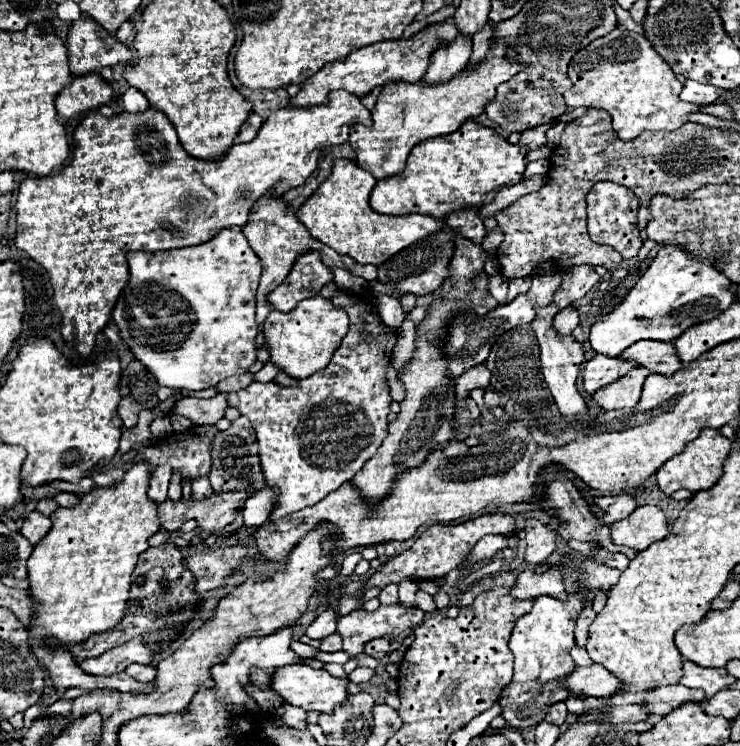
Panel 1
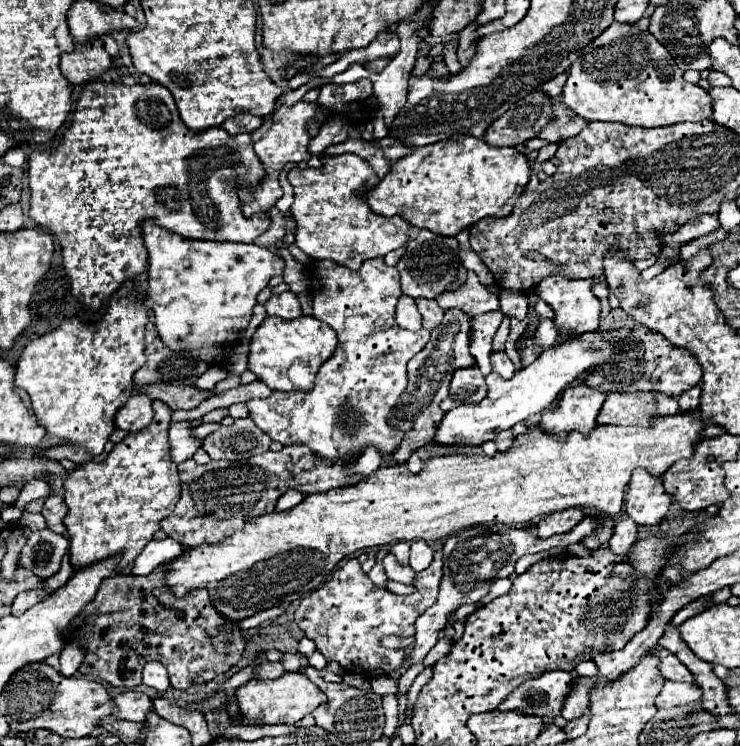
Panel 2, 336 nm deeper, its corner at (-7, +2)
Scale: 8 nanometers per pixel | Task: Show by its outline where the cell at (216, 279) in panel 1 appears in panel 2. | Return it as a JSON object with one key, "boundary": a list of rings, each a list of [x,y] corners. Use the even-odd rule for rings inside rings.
{"boundary":[[[153,220],[143,222],[143,240],[149,250],[149,300],[147,306],[155,312],[155,326],[165,346],[171,350],[197,350],[207,362],[223,362],[231,352],[241,330],[247,328],[257,294],[277,274],[283,274],[285,262],[277,252],[261,248],[257,244],[235,244],[235,242],[209,242],[209,240],[187,240],[173,234]]]}

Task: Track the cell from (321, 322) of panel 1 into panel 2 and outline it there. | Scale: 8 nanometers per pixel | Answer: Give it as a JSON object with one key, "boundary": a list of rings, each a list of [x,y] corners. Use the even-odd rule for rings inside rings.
{"boundary":[[[267,316],[251,338],[247,368],[271,390],[311,390],[317,370],[333,354],[335,346],[337,334],[313,316],[301,316],[291,322]]]}

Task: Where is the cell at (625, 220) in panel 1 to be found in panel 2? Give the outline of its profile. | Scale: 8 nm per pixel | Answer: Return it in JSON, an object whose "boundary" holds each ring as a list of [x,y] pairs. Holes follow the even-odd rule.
{"boundary":[[[703,214],[687,224],[683,224],[675,234],[669,234],[667,238],[663,238],[665,246],[681,246],[685,242],[691,242],[695,238],[701,238],[713,230],[717,230],[721,224],[719,224],[719,218],[717,214]]]}

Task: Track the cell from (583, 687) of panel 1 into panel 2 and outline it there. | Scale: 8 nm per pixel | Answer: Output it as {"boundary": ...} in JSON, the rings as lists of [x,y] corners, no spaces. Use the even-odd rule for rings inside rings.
{"boundary":[[[563,672],[541,674],[539,678],[531,678],[531,682],[523,682],[523,686],[515,688],[499,706],[501,712],[519,712],[527,716],[561,716],[563,698],[567,690],[571,690],[573,676]]]}

